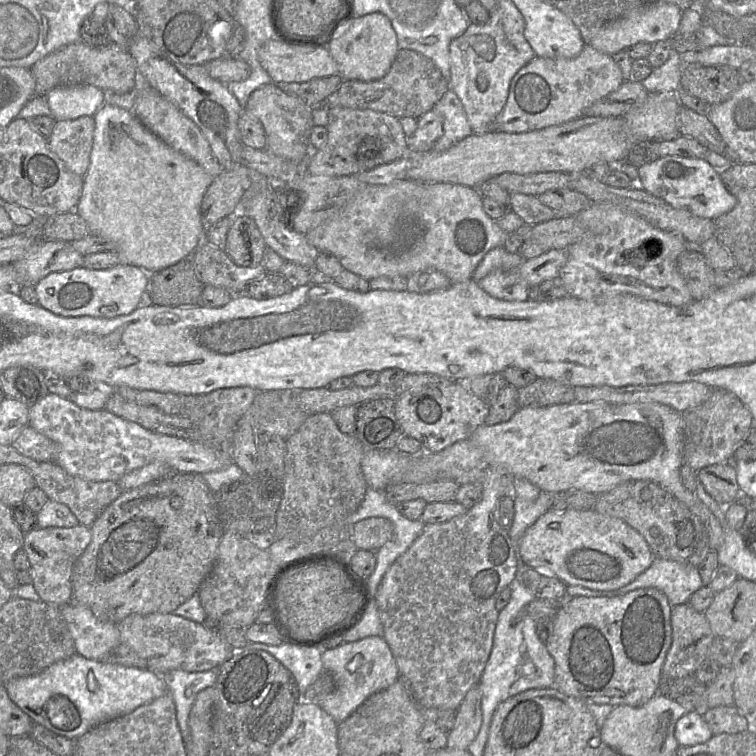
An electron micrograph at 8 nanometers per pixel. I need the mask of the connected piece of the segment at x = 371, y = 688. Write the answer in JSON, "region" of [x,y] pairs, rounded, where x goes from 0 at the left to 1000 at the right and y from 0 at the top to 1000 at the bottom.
{"region":[[[489,841],[433,858],[426,865],[426,876],[427,885],[439,890],[443,913],[419,919],[419,931],[446,956],[464,947],[493,918],[513,910],[529,897],[519,861],[504,841]]]}

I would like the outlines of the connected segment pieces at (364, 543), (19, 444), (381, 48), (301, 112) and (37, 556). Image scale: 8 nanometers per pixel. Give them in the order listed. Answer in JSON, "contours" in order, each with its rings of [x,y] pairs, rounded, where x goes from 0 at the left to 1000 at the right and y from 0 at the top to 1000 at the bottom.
{"contours":[[[[484,685],[467,694],[467,716],[475,728],[499,730],[520,713],[521,696],[512,685]]],[[[37,562],[15,590],[26,601],[50,611],[74,612],[78,601],[78,590],[71,583]]],[[[505,17],[472,21],[459,41],[442,52],[435,69],[444,81],[447,98],[455,106],[495,107],[509,101],[520,85],[529,63],[517,28]]],[[[356,110],[337,119],[332,124],[323,144],[343,157],[343,160],[347,163],[353,184],[352,198],[378,212],[392,216],[402,216],[403,224],[403,209],[410,193],[410,176],[415,168],[413,142],[407,140],[393,126],[382,124],[370,118],[366,112]]],[[[110,694],[94,698],[45,698],[33,706],[29,726],[42,751],[42,772],[56,795],[75,800],[95,795],[97,750],[120,714],[119,697]]]]}

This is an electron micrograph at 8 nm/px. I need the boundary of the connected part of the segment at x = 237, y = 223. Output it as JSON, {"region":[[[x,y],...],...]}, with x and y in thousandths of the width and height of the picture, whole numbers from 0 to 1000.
{"region":[[[313,284],[300,310],[298,333],[320,353],[336,353],[348,343],[352,321],[339,295],[324,284]]]}

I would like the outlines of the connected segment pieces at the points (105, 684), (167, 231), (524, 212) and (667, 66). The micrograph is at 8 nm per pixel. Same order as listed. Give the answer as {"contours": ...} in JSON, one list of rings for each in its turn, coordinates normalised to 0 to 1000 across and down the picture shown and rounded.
{"contours":[[[[103,864],[79,873],[42,893],[11,899],[7,909],[13,925],[37,944],[45,956],[73,971],[101,978],[139,952],[167,946],[222,917],[217,892],[197,885],[168,882],[144,873],[116,872]]],[[[138,138],[127,148],[123,156],[126,160],[126,172],[119,204],[119,216],[116,225],[110,234],[108,253],[104,267],[99,275],[99,280],[111,288],[122,306],[122,310],[140,315],[152,324],[152,331],[147,332],[153,332],[160,349],[185,353],[198,365],[233,349],[242,343],[253,341],[255,333],[271,317],[271,304],[266,286],[266,267],[270,257],[280,243],[283,234],[263,220],[258,212],[216,188],[202,175],[193,169],[175,147],[146,138]]],[[[675,255],[673,276],[689,287],[696,296],[712,296],[751,286],[718,270],[710,259],[690,255]]],[[[889,63],[885,78],[872,90],[865,90],[861,98],[848,110],[857,123],[892,122],[899,118],[899,103],[905,83],[899,71]]]]}

